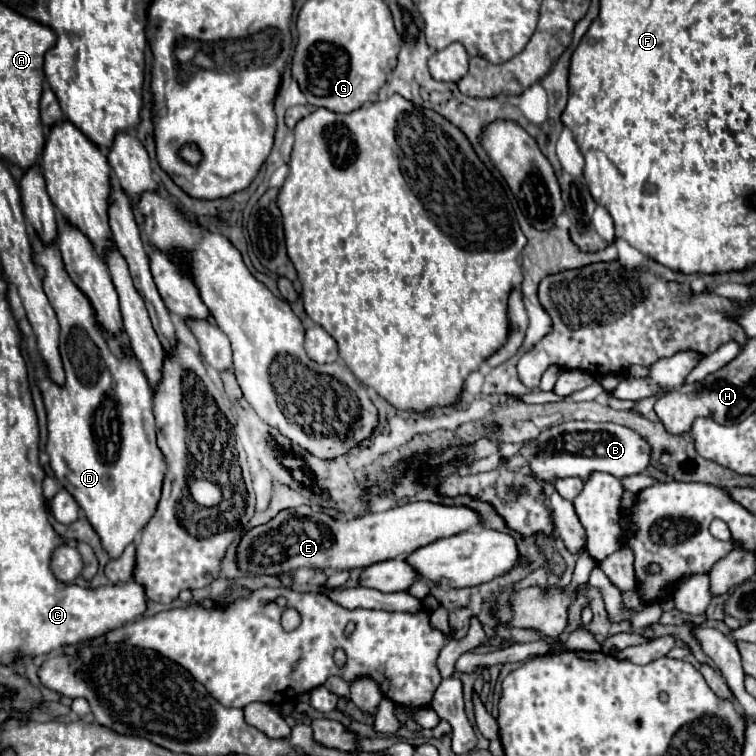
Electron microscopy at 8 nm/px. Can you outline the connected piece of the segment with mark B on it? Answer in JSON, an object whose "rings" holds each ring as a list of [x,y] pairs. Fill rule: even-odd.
{"rings":[[[566,421],[546,429],[538,439],[528,441],[520,453],[530,463],[532,473],[544,481],[570,475],[588,479],[592,471],[604,471],[620,479],[642,473],[650,465],[650,443],[640,433],[616,423]]]}

